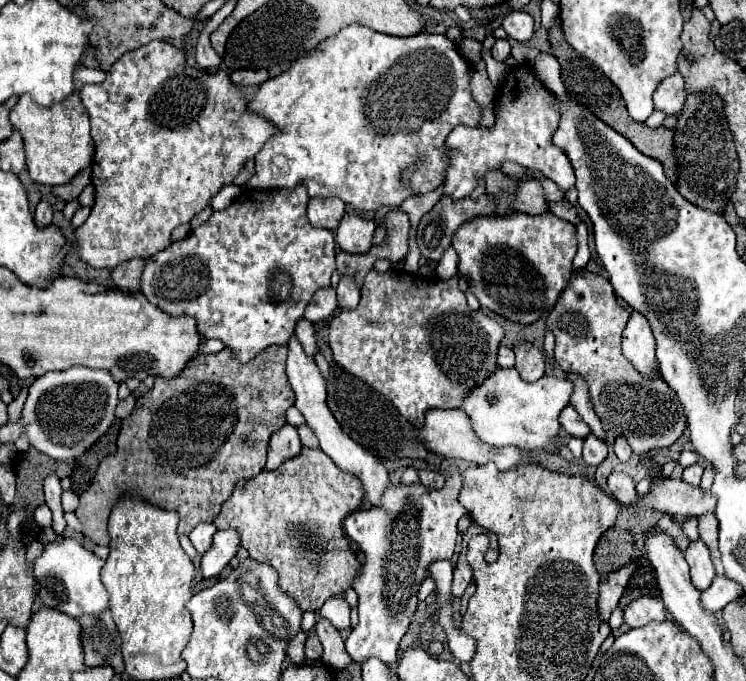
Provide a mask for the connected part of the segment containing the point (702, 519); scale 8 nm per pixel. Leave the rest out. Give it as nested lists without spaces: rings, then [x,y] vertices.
[[[714,514],[698,516],[698,530],[700,530],[700,540],[704,540],[706,546],[710,548],[710,556],[716,566],[716,572],[722,576],[724,568],[722,568],[720,552],[718,552],[718,520],[716,520],[716,516]]]

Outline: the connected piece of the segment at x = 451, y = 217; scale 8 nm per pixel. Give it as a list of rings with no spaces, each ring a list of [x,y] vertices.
[[[488,194],[480,196],[478,200],[448,200],[448,196],[440,196],[436,206],[422,216],[416,230],[416,242],[422,256],[426,256],[426,260],[438,262],[444,250],[450,246],[460,224],[476,216],[490,216],[492,208],[496,208],[496,204],[492,204],[492,196]]]

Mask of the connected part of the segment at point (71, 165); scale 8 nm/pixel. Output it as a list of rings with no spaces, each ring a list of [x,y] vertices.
[[[76,68],[74,76],[74,92],[68,96],[68,100],[62,100],[60,104],[52,106],[40,106],[30,96],[20,96],[18,104],[10,112],[10,122],[14,130],[18,130],[24,138],[24,150],[26,150],[26,166],[30,172],[30,178],[36,184],[66,184],[70,182],[80,170],[88,168],[92,164],[94,154],[94,140],[90,136],[90,122],[88,112],[80,100],[80,90],[84,84],[96,84],[102,82],[106,74],[98,68]]]

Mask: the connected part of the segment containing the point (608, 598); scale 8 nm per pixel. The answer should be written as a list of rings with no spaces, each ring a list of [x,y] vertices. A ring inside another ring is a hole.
[[[630,562],[628,566],[616,570],[616,572],[608,572],[600,576],[600,592],[598,592],[598,612],[600,612],[600,620],[608,620],[612,610],[618,606],[618,600],[622,598],[626,584],[632,576],[632,572],[636,570],[638,562]]]

